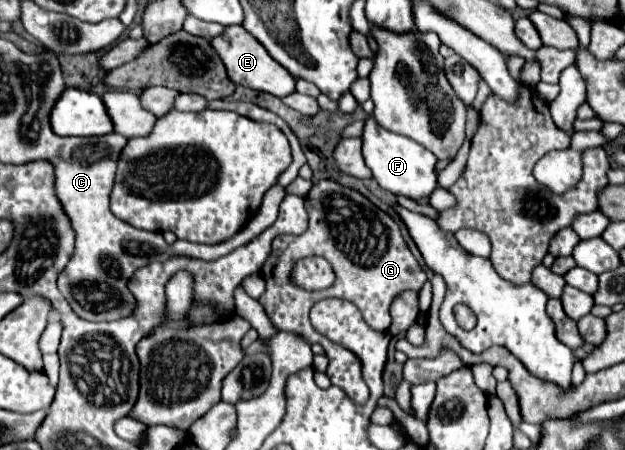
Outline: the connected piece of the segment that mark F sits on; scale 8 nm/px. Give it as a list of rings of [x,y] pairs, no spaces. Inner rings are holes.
[[[373,116],[367,118],[361,140],[363,140],[365,164],[371,168],[373,178],[379,182],[379,186],[389,190],[391,194],[405,196],[411,200],[421,200],[421,198],[429,198],[431,192],[439,186],[437,170],[435,170],[437,156],[433,152],[425,150],[425,146],[413,142],[407,136],[381,128]]]

